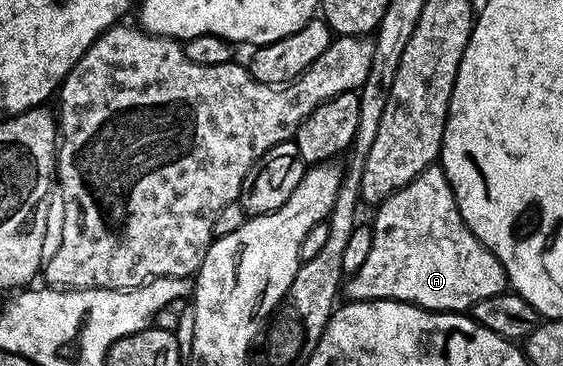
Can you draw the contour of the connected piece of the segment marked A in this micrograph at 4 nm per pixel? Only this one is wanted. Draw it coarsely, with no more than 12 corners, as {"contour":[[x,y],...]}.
{"contour":[[443,168],[381,201],[349,301],[464,314],[509,287]]}

